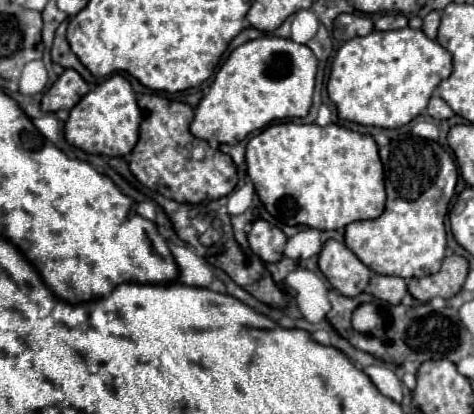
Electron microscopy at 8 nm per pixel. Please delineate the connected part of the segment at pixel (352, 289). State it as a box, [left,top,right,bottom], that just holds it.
[319,239,371,297]

